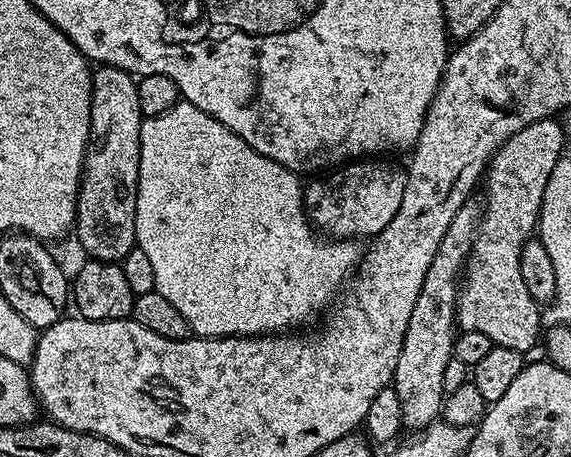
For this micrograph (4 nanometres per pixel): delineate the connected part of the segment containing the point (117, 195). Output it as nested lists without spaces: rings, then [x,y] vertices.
[[[99,65],[91,74],[91,118],[89,119],[89,139],[83,160],[83,177],[79,181],[79,202],[75,208],[74,236],[79,236],[79,245],[87,252],[88,258],[96,261],[121,263],[129,251],[136,249],[135,243],[135,208],[137,207],[137,183],[139,182],[139,164],[141,163],[141,123],[145,116],[145,105],[141,100],[141,85],[132,74],[126,73],[121,67]]]

